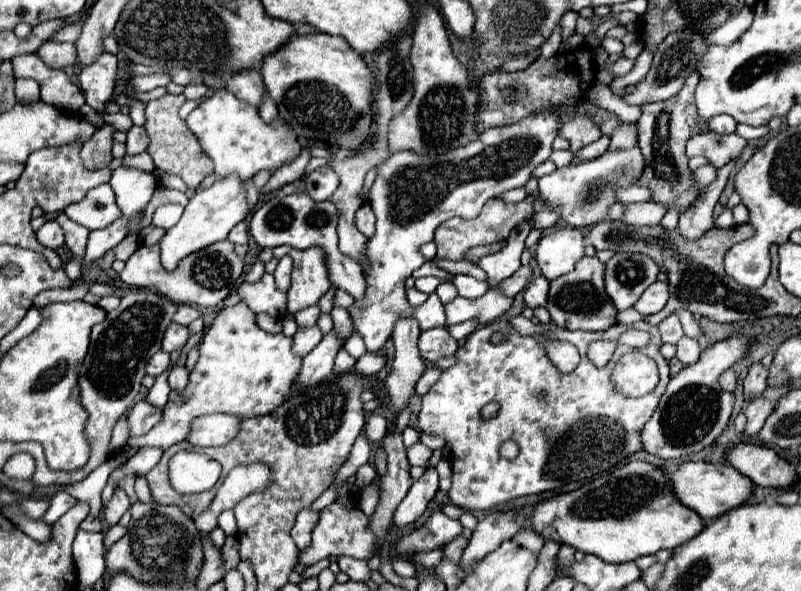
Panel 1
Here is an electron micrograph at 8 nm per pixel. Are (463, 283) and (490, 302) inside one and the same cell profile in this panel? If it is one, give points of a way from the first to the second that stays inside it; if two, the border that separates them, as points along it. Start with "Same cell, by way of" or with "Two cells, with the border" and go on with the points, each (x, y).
Two cells, with the border (459, 296), (466, 297), (467, 299), (478, 299), (489, 290)

